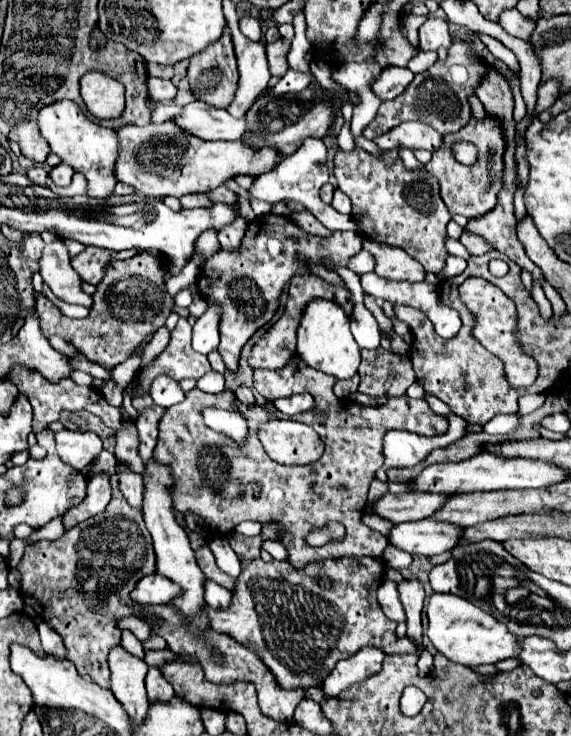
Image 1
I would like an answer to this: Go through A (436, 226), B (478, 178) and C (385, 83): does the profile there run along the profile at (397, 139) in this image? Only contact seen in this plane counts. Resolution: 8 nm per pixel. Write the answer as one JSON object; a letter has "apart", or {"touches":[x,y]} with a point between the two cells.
{"A":{"touches":[390,149]},"B":{"touches":[440,146]},"C":"apart"}

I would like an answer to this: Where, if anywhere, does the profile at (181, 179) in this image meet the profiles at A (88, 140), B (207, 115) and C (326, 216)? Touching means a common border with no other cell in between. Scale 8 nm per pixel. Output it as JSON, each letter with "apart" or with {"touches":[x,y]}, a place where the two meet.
{"A":{"touches":[116,156]},"B":{"touches":[201,138]},"C":{"touches":[267,171]}}

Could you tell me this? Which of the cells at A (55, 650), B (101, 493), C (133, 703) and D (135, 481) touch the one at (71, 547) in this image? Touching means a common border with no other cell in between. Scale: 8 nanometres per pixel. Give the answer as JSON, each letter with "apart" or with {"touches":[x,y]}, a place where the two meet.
{"A":{"touches":[56,633]},"B":{"touches":[101,511]},"C":{"touches":[108,664]},"D":{"touches":[124,496]}}

